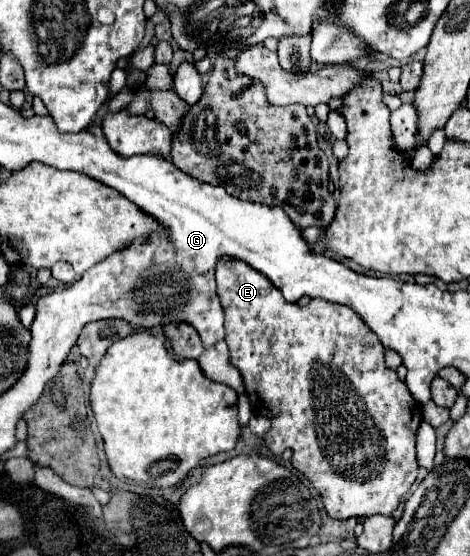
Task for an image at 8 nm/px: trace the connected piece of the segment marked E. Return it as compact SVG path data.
M221 260L217 264L217 292L225 310L225 342L229 344L229 352L231 352L231 364L239 368L243 382L245 382L245 390L247 396L251 400L251 408L253 414L263 414L271 420L271 428L267 430L267 434L263 436L267 448L275 454L281 456L285 450L293 450L291 456L291 464L295 470L299 470L311 484L313 488L321 494L323 506L327 510L327 514L331 518L343 520L343 518L369 518L375 514L383 514L383 516L391 516L395 512L395 508L399 506L401 498L409 492L409 488L413 486L415 478L417 478L417 460L415 460L415 434L417 428L421 424L421 404L415 402L415 398L411 396L411 392L407 390L405 382L401 382L397 378L397 372L385 366L383 360L383 344L379 342L379 338L375 338L375 334L361 322L361 318L347 306L341 304L333 304L327 300L311 300L309 306L301 308L297 304L289 304L285 302L283 294L279 294L279 290L275 286L271 286L271 282L257 270L253 270L251 266L239 262L239 260Z

